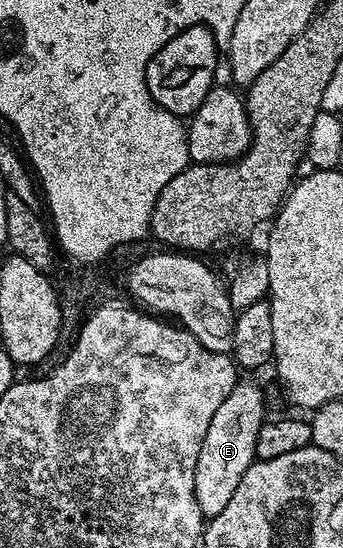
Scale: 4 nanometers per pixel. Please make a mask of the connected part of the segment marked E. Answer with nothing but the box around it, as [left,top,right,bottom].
[195,380,266,518]

